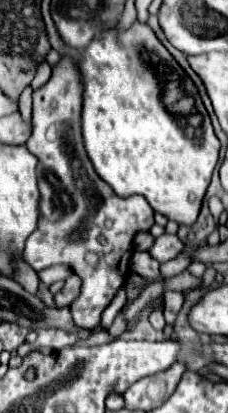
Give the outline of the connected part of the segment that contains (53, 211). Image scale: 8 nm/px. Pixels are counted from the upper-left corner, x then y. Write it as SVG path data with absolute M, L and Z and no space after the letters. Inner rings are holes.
M61 58L61 62L53 68L49 82L41 90L33 92L33 134L27 140L27 148L39 158L37 180L41 192L41 218L37 230L25 242L25 262L37 272L53 264L67 264L75 274L79 274L83 280L81 294L69 310L79 328L93 330L99 326L101 312L109 306L117 288L125 282L133 254L133 236L153 226L153 208L143 196L117 196L113 188L107 186L93 170L81 140L81 82L77 82L77 68L69 58ZM89 256L95 256L95 262L91 262Z

